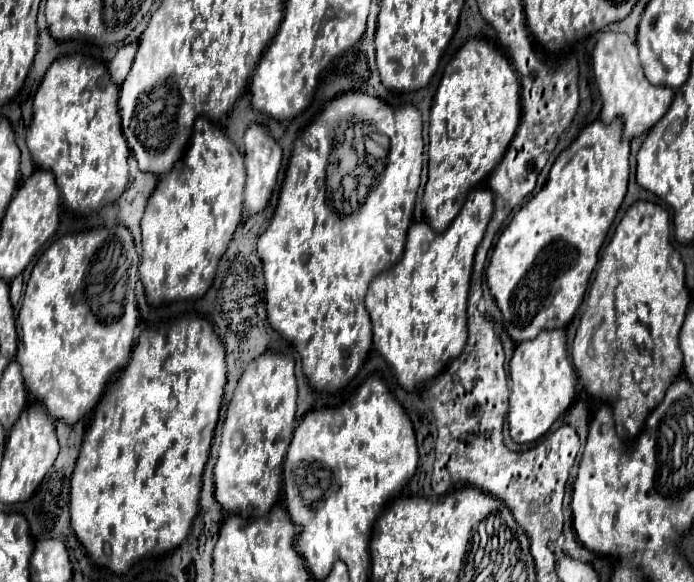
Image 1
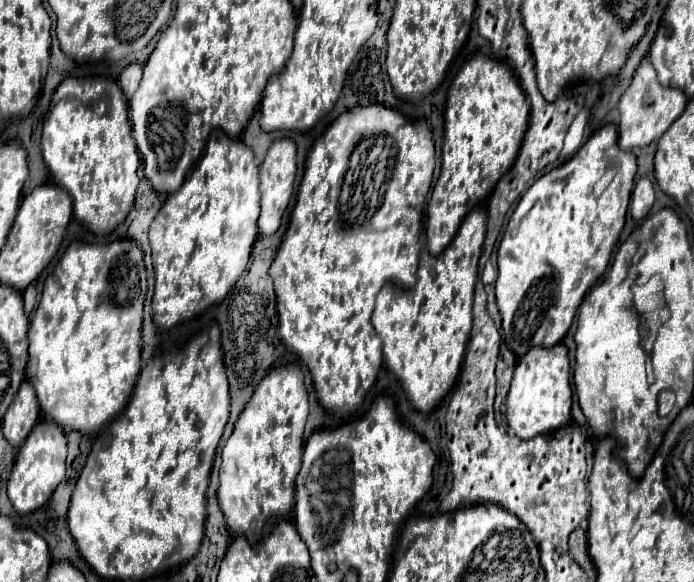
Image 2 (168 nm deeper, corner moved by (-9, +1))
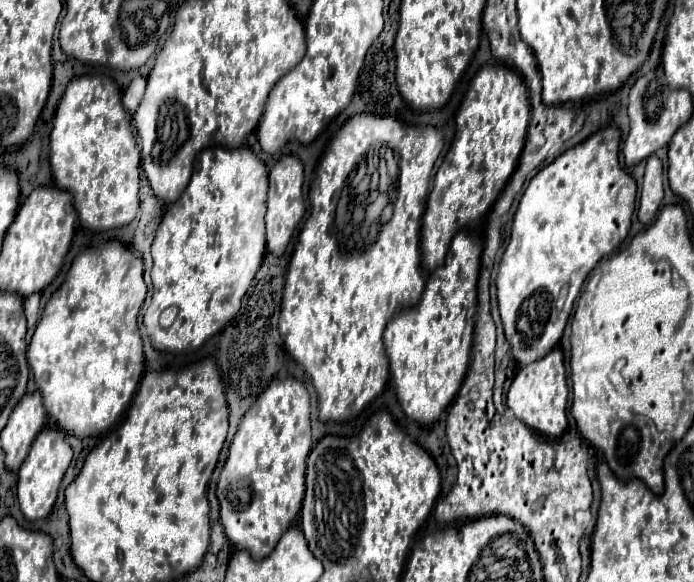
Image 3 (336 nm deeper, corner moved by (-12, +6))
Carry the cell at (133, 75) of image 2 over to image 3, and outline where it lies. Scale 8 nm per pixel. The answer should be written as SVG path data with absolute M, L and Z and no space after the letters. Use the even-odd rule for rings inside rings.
M134 77L134 81L130 83L130 87L124 91L124 107L134 113L144 97L144 91L146 91L146 79L144 77Z

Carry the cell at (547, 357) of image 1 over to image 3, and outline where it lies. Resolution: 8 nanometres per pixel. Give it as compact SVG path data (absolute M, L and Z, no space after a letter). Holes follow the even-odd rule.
M560 349L550 351L546 357L522 367L508 391L508 407L520 417L530 429L540 431L548 437L562 437L568 425L566 419L566 401L568 401L568 387L566 387L566 369L564 357Z

